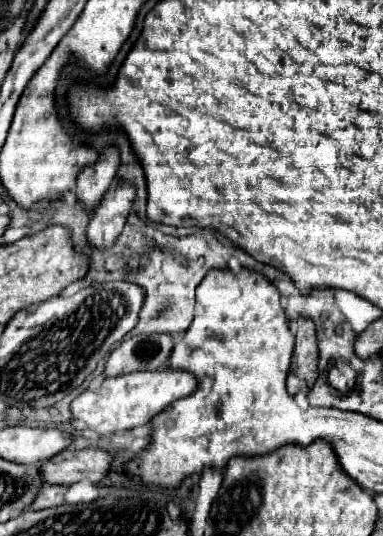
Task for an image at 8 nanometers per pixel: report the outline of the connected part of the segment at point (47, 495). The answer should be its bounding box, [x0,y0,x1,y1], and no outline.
[28,486,66,510]

